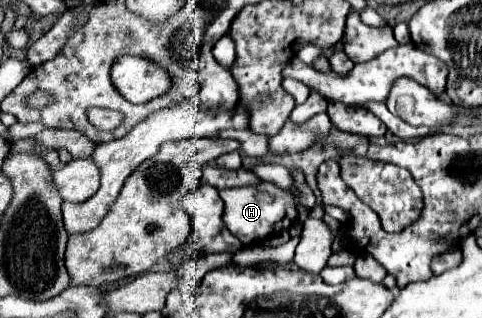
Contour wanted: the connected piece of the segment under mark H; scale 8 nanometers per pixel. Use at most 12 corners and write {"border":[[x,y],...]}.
{"border":[[301,171],[297,191],[273,183],[221,189],[227,229],[253,245],[289,229],[297,203],[315,205]]}

